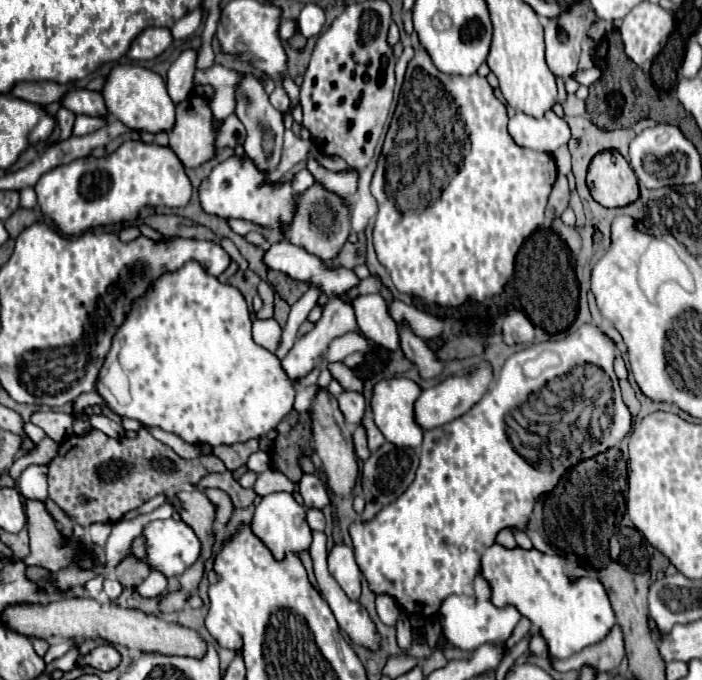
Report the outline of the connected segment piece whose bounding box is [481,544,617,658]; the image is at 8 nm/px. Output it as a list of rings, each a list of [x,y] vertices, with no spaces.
[[[493,544],[485,552],[481,566],[481,574],[493,588],[493,604],[515,604],[519,612],[541,630],[553,658],[569,658],[585,646],[601,642],[601,638],[605,638],[617,624],[603,584],[597,578],[581,578],[571,582],[563,574],[561,558],[555,554],[541,554],[537,550],[523,548],[507,550],[501,544]]]

